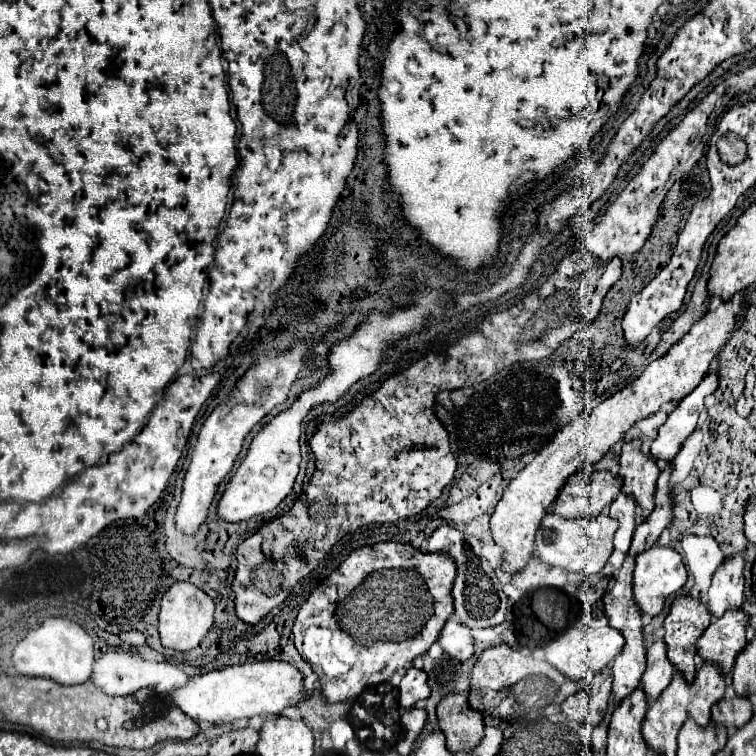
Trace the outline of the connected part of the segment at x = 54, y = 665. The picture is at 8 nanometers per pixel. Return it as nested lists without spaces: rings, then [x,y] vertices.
[[[48,618],[40,628],[28,632],[26,638],[18,642],[12,662],[22,676],[52,678],[60,684],[84,684],[92,676],[94,642],[80,624],[66,618]]]

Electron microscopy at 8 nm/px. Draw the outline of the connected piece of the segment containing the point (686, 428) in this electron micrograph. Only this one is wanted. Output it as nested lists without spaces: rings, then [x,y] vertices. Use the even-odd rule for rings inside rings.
[[[706,376],[670,414],[666,424],[658,430],[658,438],[652,442],[650,458],[654,462],[672,462],[674,456],[680,452],[684,440],[694,432],[698,414],[704,408],[704,398],[718,388],[718,376]]]

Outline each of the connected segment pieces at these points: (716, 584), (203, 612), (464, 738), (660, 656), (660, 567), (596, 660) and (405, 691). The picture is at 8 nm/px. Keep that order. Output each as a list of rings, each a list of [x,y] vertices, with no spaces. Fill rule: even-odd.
[[[742,554],[724,560],[716,570],[710,586],[710,614],[714,620],[722,618],[728,610],[740,610],[744,602],[744,558]]]
[[[176,582],[166,590],[160,602],[160,622],[158,622],[162,646],[180,652],[192,650],[204,640],[212,624],[214,624],[214,602],[200,588],[196,588],[190,582]]]
[[[468,692],[444,696],[438,704],[440,730],[446,734],[450,752],[470,752],[484,738],[484,716],[468,704]]]
[[[656,640],[652,644],[652,648],[646,654],[646,672],[642,676],[642,684],[640,688],[646,694],[646,702],[648,706],[660,696],[660,692],[670,684],[672,676],[674,676],[674,668],[666,658],[666,646],[664,640]]]
[[[656,544],[654,548],[642,552],[634,568],[634,600],[638,608],[650,616],[658,616],[664,608],[664,602],[686,584],[686,578],[686,566],[682,562],[682,556],[674,548]]]
[[[572,626],[546,646],[546,662],[558,668],[564,676],[584,684],[592,680],[592,676],[598,674],[612,658],[618,656],[618,652],[622,650],[622,644],[624,644],[622,634],[612,626],[602,626],[602,628]]]
[[[410,666],[400,682],[400,706],[412,708],[418,700],[424,700],[428,696],[430,696],[430,686],[426,672]]]

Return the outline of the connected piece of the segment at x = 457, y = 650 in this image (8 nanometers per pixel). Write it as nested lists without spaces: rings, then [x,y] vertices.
[[[456,620],[446,622],[438,638],[438,644],[444,648],[444,652],[448,652],[458,660],[470,660],[474,656],[474,640],[472,640],[470,628]]]

